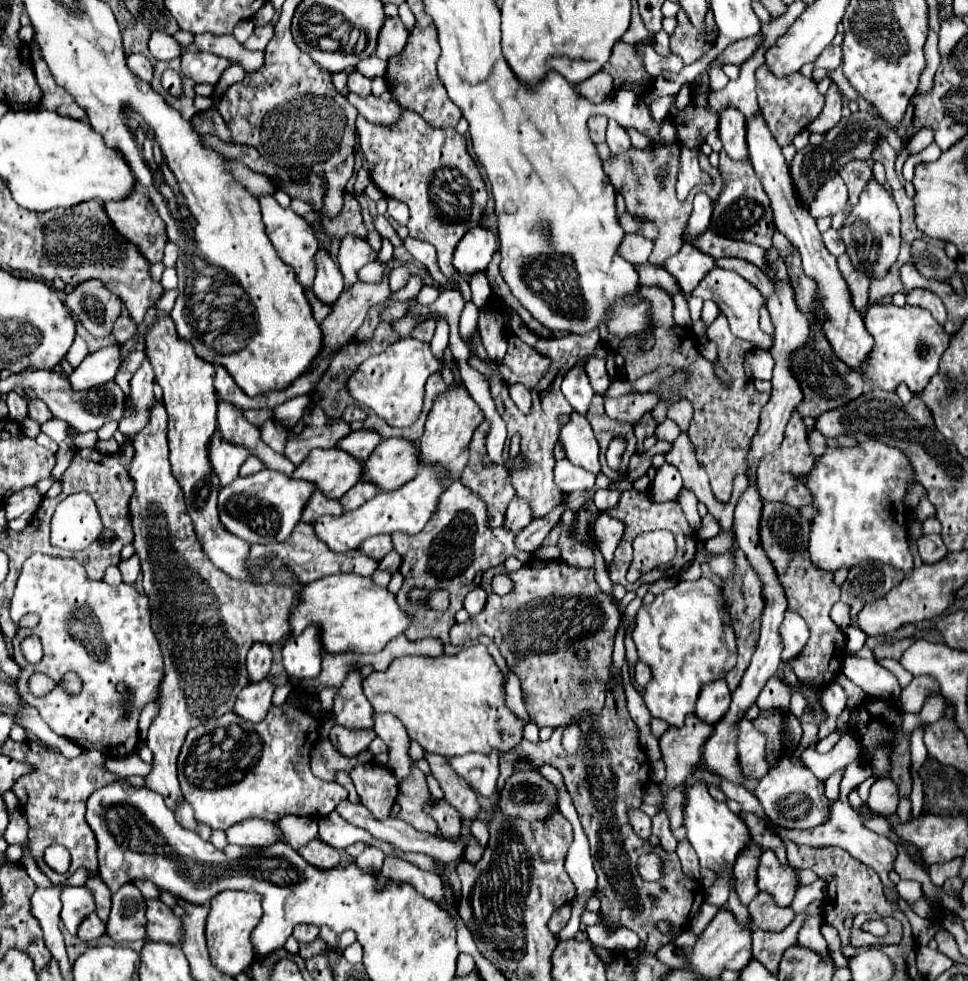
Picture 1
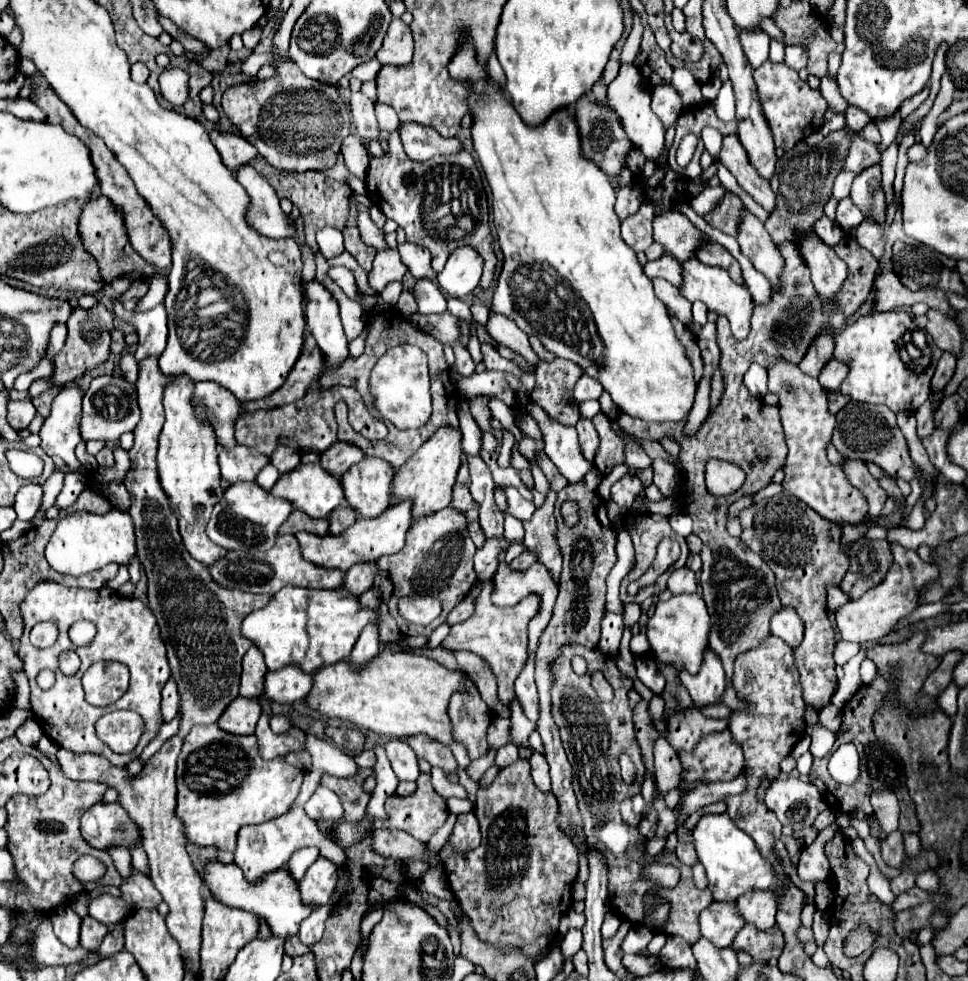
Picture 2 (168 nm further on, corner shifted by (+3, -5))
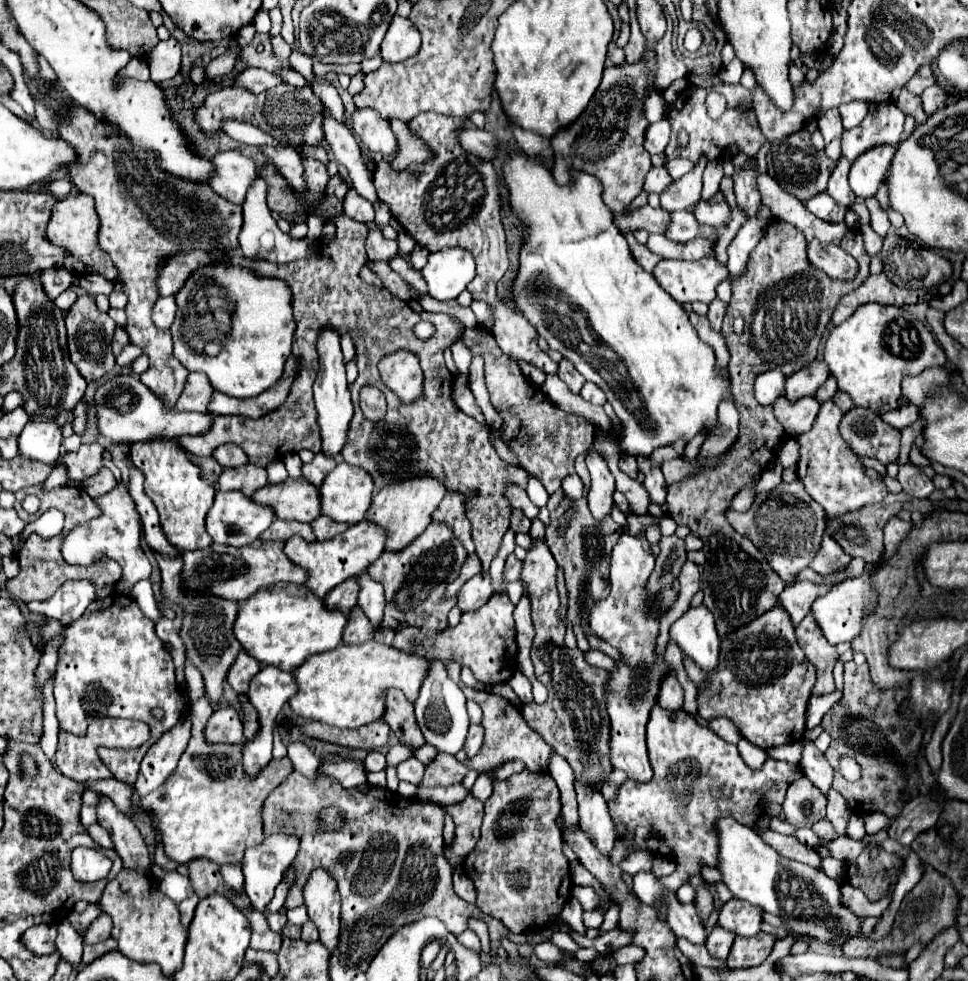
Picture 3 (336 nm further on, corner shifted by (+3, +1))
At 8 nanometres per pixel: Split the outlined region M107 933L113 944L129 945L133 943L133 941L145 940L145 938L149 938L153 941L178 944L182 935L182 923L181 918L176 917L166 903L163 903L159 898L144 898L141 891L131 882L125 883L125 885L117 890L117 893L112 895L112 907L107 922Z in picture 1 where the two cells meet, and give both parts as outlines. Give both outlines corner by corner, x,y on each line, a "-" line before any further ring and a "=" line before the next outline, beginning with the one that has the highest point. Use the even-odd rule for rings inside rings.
132,882
125,883
112,895
107,933
113,944
129,945
145,940
147,919
144,897
=
144,898
144,901
146,906
145,918
147,919
146,938
178,944
182,935
181,918
176,917
172,909
159,898

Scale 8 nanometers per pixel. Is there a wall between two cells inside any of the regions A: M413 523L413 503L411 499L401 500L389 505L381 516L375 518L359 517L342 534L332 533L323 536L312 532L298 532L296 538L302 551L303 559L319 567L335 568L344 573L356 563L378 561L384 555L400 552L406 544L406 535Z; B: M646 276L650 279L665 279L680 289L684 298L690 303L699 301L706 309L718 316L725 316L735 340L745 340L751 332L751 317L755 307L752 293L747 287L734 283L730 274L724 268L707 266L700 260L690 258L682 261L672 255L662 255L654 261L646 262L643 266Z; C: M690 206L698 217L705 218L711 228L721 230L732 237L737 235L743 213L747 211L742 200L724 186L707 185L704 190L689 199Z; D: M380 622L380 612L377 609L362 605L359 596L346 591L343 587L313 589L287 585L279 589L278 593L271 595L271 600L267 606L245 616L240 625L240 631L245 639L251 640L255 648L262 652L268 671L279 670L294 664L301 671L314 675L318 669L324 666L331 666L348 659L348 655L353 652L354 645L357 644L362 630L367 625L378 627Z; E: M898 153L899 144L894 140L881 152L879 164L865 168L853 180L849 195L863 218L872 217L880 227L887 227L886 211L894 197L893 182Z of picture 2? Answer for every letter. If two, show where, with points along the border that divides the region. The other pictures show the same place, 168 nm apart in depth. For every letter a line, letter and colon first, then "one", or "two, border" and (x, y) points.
A: one
B: two, border (681, 262), (682, 283), (679, 287)
C: two, border (727, 191), (717, 202), (713, 210), (704, 217)
D: one
E: two, border (879, 164), (881, 188), (885, 194), (887, 206)

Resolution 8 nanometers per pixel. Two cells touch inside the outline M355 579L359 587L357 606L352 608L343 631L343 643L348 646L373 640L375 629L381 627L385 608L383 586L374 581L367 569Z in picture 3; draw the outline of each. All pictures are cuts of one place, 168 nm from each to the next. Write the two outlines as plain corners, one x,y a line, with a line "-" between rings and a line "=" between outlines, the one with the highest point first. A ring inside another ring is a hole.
367,569
355,576
359,587
357,606
361,606
374,629
381,627
385,608
384,589
380,582
374,581
=
354,606
347,617
347,624
343,631
343,643
348,646
359,645
373,640
375,629
371,626
361,606

